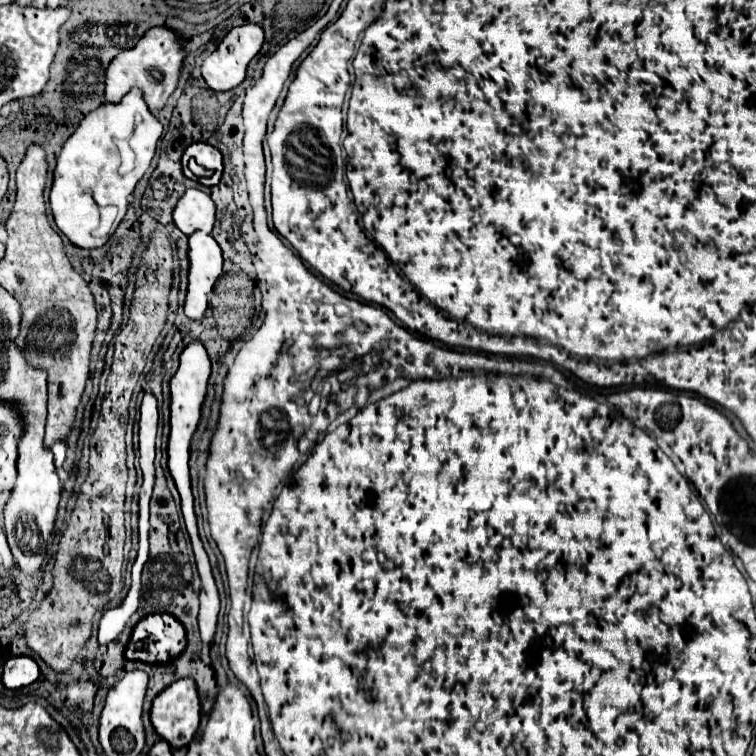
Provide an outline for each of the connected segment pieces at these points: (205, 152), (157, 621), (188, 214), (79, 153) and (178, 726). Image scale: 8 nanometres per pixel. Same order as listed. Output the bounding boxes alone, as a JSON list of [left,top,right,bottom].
[[182,142,222,174],[126,614,184,664],[172,188,216,236],[50,88,162,248],[150,678,200,748]]

